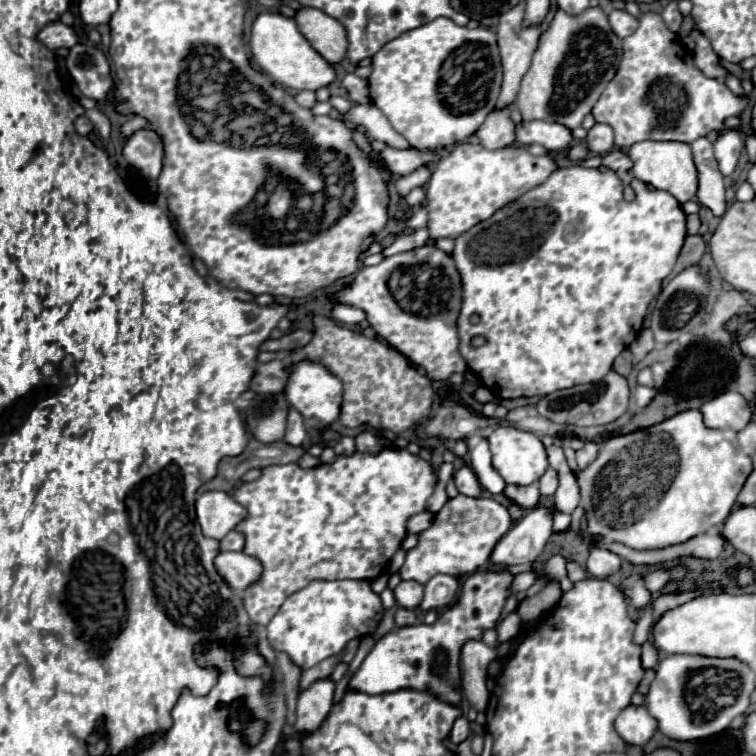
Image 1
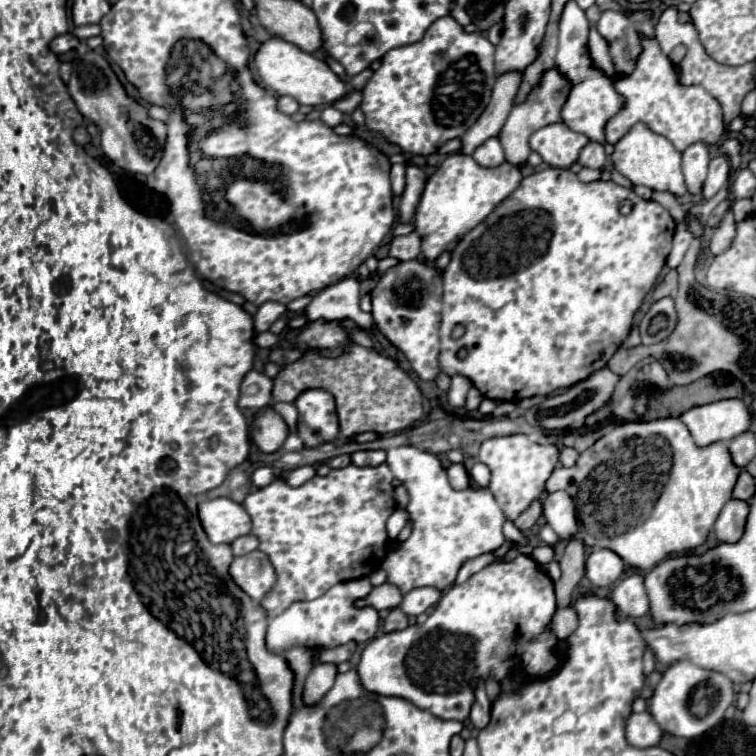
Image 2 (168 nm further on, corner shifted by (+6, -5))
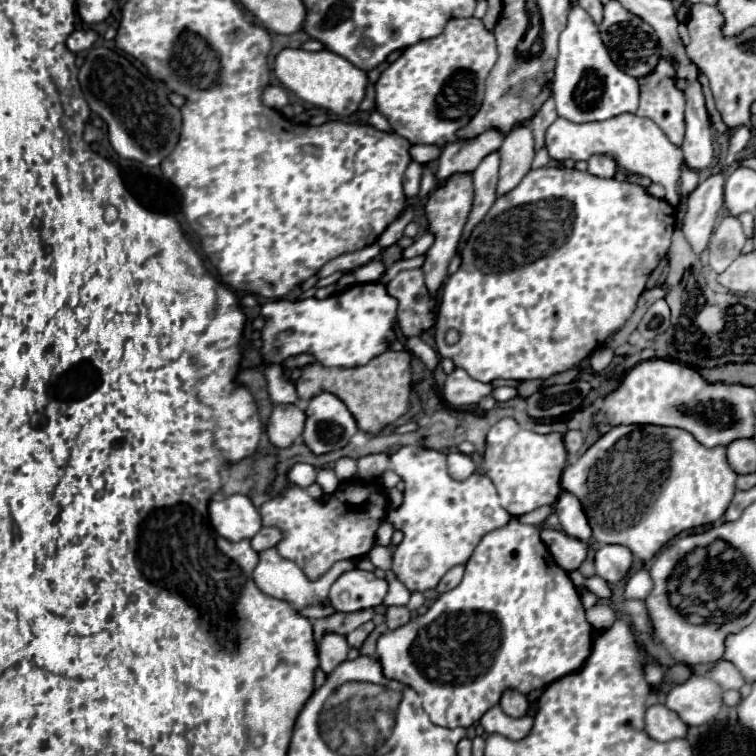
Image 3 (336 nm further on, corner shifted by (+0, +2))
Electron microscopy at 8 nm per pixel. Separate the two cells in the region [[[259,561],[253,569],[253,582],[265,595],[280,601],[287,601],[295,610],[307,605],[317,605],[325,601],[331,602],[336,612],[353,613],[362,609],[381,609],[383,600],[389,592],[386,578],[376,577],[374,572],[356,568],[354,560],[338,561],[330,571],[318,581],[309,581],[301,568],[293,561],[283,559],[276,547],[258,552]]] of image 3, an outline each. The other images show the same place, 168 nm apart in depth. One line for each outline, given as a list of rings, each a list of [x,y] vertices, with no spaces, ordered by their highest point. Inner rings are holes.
[[[270,547],[270,549],[264,549],[264,551],[258,552],[259,561],[257,566],[253,569],[253,582],[257,585],[265,595],[270,595],[280,601],[287,601],[294,606],[295,610],[307,605],[317,605],[318,603],[324,603],[328,601],[329,590],[333,583],[342,577],[343,573],[352,571],[356,568],[354,560],[338,561],[331,567],[330,571],[323,575],[318,581],[309,581],[307,576],[304,575],[301,568],[298,567],[293,561],[283,559],[276,547]]]
[[[354,568],[343,573],[331,590],[328,601],[336,612],[353,613],[362,609],[381,609],[383,600],[389,592],[386,578],[376,577],[374,572]]]

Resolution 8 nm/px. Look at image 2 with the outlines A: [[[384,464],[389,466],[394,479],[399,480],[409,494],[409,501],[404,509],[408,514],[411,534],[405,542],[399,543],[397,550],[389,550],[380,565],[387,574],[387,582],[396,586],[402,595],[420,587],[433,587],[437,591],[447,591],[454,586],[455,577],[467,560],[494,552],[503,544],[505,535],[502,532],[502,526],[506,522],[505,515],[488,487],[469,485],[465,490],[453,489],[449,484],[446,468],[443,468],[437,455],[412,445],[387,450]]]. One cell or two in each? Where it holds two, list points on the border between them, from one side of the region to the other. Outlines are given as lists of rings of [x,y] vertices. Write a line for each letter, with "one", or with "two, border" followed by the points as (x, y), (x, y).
A: one

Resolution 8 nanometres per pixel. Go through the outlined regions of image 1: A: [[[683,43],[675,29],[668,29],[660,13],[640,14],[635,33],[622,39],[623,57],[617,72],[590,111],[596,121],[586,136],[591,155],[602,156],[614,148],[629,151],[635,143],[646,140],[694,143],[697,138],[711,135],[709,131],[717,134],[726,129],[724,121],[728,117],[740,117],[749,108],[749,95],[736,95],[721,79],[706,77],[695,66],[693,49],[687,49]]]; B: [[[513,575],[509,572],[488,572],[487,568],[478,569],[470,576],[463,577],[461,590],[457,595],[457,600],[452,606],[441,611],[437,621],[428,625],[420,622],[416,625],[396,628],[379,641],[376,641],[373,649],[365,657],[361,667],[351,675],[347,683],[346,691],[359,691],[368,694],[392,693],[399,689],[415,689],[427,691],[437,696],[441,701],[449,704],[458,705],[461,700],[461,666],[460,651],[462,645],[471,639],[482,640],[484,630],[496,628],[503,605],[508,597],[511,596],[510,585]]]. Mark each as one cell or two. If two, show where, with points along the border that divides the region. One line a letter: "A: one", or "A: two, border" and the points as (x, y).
A: two, border (596, 122), (604, 122), (611, 127), (614, 147)
B: one

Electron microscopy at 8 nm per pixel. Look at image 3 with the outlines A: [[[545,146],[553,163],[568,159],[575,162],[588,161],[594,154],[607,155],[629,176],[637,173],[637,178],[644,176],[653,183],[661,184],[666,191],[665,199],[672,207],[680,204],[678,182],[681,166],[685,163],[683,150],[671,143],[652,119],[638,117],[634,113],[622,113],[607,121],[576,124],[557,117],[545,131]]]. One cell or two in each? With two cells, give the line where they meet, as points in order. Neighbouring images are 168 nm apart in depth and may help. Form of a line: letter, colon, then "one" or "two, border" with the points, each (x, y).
A: one

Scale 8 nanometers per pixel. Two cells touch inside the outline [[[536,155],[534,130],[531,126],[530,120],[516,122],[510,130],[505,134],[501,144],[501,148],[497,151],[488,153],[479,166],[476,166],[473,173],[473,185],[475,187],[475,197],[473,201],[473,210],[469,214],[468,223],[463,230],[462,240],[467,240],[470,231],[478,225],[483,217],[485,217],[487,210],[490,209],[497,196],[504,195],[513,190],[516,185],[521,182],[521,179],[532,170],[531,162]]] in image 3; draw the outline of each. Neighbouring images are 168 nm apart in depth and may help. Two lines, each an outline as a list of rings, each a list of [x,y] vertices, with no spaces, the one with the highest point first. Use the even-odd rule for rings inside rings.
[[[530,120],[516,122],[510,130],[505,134],[504,139],[499,148],[500,154],[500,168],[499,168],[499,182],[497,184],[497,195],[504,195],[513,190],[516,185],[521,182],[521,179],[532,170],[531,162],[536,155],[534,130],[531,126]]]
[[[499,151],[488,153],[479,166],[476,166],[473,173],[473,185],[475,187],[475,197],[473,210],[469,214],[468,223],[463,230],[462,240],[467,240],[470,231],[478,225],[487,210],[490,209],[495,199],[497,199],[497,184],[499,182],[500,154]]]

